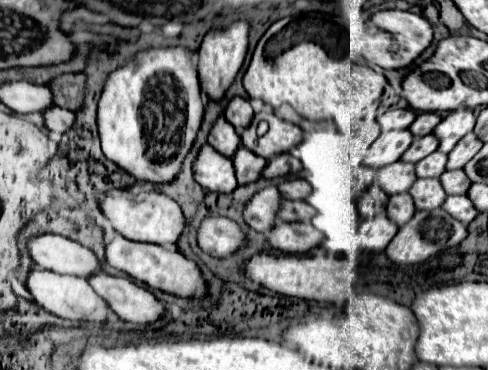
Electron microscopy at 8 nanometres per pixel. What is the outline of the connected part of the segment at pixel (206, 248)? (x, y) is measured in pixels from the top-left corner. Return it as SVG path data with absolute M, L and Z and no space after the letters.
M206 216L198 226L196 240L202 252L222 258L244 244L244 234L240 226L228 218Z

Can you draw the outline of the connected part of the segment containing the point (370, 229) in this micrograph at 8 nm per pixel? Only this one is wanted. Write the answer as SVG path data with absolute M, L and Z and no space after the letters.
M378 214L374 218L366 218L360 222L358 232L360 232L360 242L364 244L364 250L372 252L382 252L388 246L388 240L396 234L396 224L388 220L384 214Z

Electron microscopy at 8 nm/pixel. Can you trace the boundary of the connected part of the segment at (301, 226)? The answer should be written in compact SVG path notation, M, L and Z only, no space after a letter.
M276 222L266 234L266 242L284 254L302 254L318 246L322 234L304 222Z

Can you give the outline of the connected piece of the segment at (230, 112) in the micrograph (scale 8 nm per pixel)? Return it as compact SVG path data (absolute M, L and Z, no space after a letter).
M234 96L228 102L228 106L224 110L224 116L234 124L236 130L240 130L240 128L246 128L248 126L248 120L252 120L254 110L252 110L252 106L250 106L248 100L244 100L240 96Z

